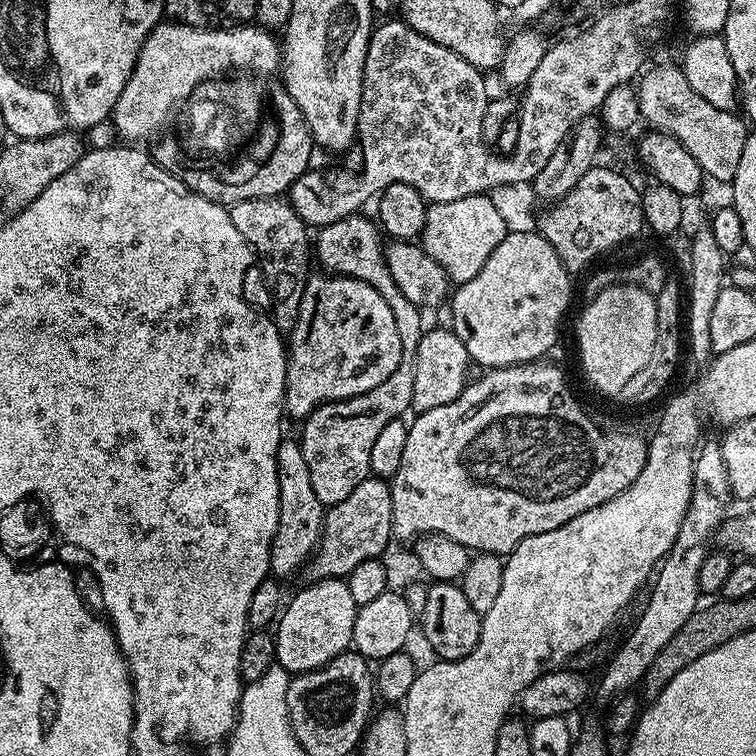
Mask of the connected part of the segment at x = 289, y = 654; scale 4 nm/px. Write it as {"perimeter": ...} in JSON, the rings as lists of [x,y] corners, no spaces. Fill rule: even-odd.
{"perimeter":[[[347,579],[313,580],[305,583],[305,588],[296,597],[285,603],[275,625],[276,637],[276,664],[286,669],[290,674],[299,674],[318,670],[326,666],[338,654],[349,651],[352,648],[352,635],[354,634],[354,618],[357,605],[350,595],[350,586]]]}

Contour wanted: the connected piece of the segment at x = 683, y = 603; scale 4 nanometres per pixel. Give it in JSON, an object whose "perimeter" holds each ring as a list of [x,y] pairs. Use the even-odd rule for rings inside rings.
{"perimeter":[[[715,439],[706,440],[699,445],[696,454],[690,506],[678,530],[678,538],[674,538],[674,546],[664,557],[651,581],[652,593],[648,596],[648,605],[645,606],[644,613],[637,618],[632,633],[624,640],[624,645],[613,654],[612,661],[600,680],[600,696],[608,700],[607,702],[615,701],[632,690],[635,684],[637,687],[643,681],[650,662],[658,658],[662,646],[666,646],[666,642],[670,642],[670,638],[674,638],[674,634],[682,630],[686,618],[690,618],[690,614],[694,614],[701,603],[702,593],[698,576],[705,558],[713,547],[716,532],[729,515],[728,503],[733,503],[734,500],[730,490],[730,474],[726,474],[726,462],[722,460],[720,445]]]}

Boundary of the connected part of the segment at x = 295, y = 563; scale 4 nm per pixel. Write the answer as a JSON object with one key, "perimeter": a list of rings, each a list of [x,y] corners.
{"perimeter":[[[281,439],[276,455],[278,466],[278,490],[280,491],[280,513],[278,514],[278,530],[274,534],[274,542],[270,550],[270,572],[273,577],[285,578],[303,569],[312,560],[320,545],[323,534],[326,506],[318,502],[318,494],[314,494],[314,482],[310,482],[310,470],[306,466],[306,454],[302,454],[299,439]]]}

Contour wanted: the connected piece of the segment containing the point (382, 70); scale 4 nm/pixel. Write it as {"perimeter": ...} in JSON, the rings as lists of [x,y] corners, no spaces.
{"perimeter":[[[396,18],[396,20],[390,21],[389,24],[382,25],[381,28],[379,25],[369,39],[364,77],[362,78],[361,110],[360,116],[357,118],[356,130],[358,133],[358,143],[361,145],[363,151],[365,165],[360,173],[350,173],[341,166],[328,168],[325,172],[314,172],[315,170],[304,172],[293,182],[291,188],[287,189],[286,192],[286,199],[289,204],[294,206],[298,218],[302,218],[305,224],[311,226],[313,229],[319,230],[325,228],[330,222],[338,222],[347,216],[357,215],[363,209],[360,208],[363,204],[369,203],[368,205],[371,205],[379,197],[380,193],[385,192],[387,188],[395,184],[414,186],[414,190],[418,190],[420,196],[423,196],[425,200],[433,204],[437,204],[438,202],[454,202],[458,198],[488,194],[493,191],[491,188],[494,190],[499,189],[501,185],[498,182],[497,176],[491,171],[485,175],[486,170],[491,170],[494,166],[498,166],[498,155],[482,138],[482,118],[486,118],[486,106],[490,99],[488,84],[484,81],[484,76],[485,73],[481,69],[470,66],[470,62],[466,62],[466,58],[462,58],[458,54],[454,54],[454,50],[450,50],[446,46],[442,46],[422,34],[418,34],[418,30],[414,30],[409,24],[405,24],[403,19]]]}

